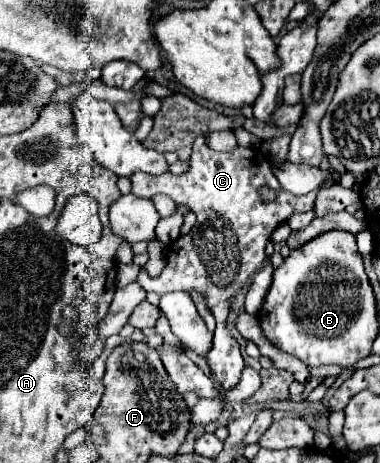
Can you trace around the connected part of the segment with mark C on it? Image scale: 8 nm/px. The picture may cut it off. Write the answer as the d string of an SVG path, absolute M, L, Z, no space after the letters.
M200 134L194 140L192 156L190 156L190 170L184 174L162 174L152 176L144 172L136 172L132 180L132 192L136 196L156 196L166 194L174 202L184 204L190 208L198 222L196 226L186 234L180 236L170 244L166 266L160 272L160 276L150 278L145 268L141 268L138 274L138 282L146 292L166 294L174 290L188 290L198 292L206 298L208 308L212 310L216 318L216 332L212 350L208 354L208 366L214 378L222 382L222 390L228 390L238 384L240 370L244 368L244 360L240 354L238 340L228 332L226 320L232 308L234 298L238 292L246 286L246 282L258 272L266 260L264 248L272 236L272 232L288 222L292 214L310 212L314 208L316 194L324 188L334 186L332 180L322 182L316 190L308 192L306 196L296 196L292 192L280 192L276 202L264 204L260 202L258 188L262 184L268 184L274 190L280 190L280 182L272 172L270 160L254 148L234 148L232 152L216 152L206 142L208 134Z

